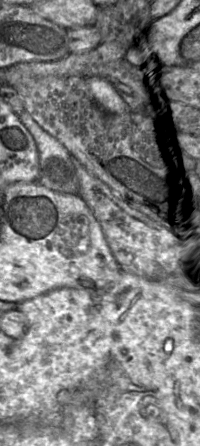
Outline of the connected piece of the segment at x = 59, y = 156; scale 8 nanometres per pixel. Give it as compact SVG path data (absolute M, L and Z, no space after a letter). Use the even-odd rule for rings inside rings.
M27 111L18 115L33 136L39 153L39 176L42 186L65 194L78 195L79 183L75 171L75 158L53 136L43 130Z

